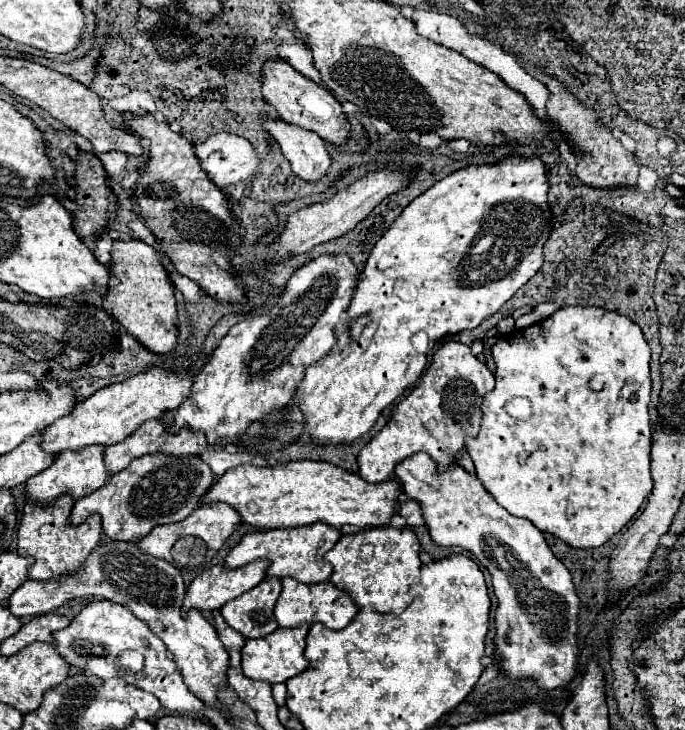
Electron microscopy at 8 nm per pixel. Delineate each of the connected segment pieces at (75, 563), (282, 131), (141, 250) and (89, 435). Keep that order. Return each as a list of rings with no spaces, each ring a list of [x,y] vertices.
[[[63,497],[57,499],[53,507],[41,507],[37,503],[27,503],[23,509],[23,517],[17,529],[17,551],[19,555],[33,557],[35,563],[29,569],[29,579],[33,581],[51,581],[63,575],[75,575],[85,569],[85,559],[91,555],[95,547],[101,543],[101,519],[99,515],[91,515],[85,523],[73,527],[69,525],[69,511],[73,507],[73,499]]]
[[[267,119],[263,125],[281,145],[281,151],[289,159],[295,175],[317,183],[329,173],[333,159],[327,151],[327,143],[319,135],[279,119]]]
[[[115,241],[113,243],[113,279],[109,293],[105,295],[105,309],[111,313],[115,321],[121,323],[125,331],[129,331],[141,345],[145,345],[153,353],[171,353],[177,347],[177,301],[171,285],[171,277],[165,271],[165,265],[159,253],[139,241]]]
[[[149,369],[147,373],[139,373],[139,375],[133,375],[129,379],[125,379],[123,383],[115,383],[115,385],[109,385],[109,387],[103,387],[99,391],[95,391],[91,397],[87,397],[85,401],[77,403],[71,413],[67,413],[65,417],[57,419],[53,425],[49,425],[47,429],[43,429],[39,435],[43,437],[41,439],[41,449],[45,453],[51,453],[51,455],[57,455],[65,449],[71,449],[71,451],[79,451],[83,447],[89,447],[89,445],[103,445],[103,447],[109,447],[109,445],[115,445],[119,441],[125,441],[141,423],[149,421],[149,419],[157,419],[163,411],[175,411],[179,407],[179,403],[189,395],[189,389],[191,389],[191,383],[193,383],[193,377],[177,377],[173,373],[167,373],[163,369]]]

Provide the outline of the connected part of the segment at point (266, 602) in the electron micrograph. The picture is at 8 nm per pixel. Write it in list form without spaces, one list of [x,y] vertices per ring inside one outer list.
[[[263,579],[251,591],[225,603],[221,607],[221,615],[227,621],[227,625],[239,631],[245,639],[267,637],[277,629],[273,607],[279,593],[281,593],[279,579]]]

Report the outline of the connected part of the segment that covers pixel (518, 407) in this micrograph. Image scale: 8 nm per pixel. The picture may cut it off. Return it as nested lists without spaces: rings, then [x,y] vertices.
[[[517,397],[513,409],[515,409],[515,419],[529,419],[529,415],[531,415],[531,403],[527,399]]]

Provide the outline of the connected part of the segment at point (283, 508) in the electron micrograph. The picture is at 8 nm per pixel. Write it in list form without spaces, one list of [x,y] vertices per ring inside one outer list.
[[[289,461],[275,467],[237,465],[225,471],[209,491],[201,497],[201,503],[227,503],[237,509],[241,523],[255,529],[281,529],[301,527],[317,521],[333,527],[343,525],[385,525],[397,511],[403,489],[397,481],[367,483],[357,473],[349,473],[325,461]]]

